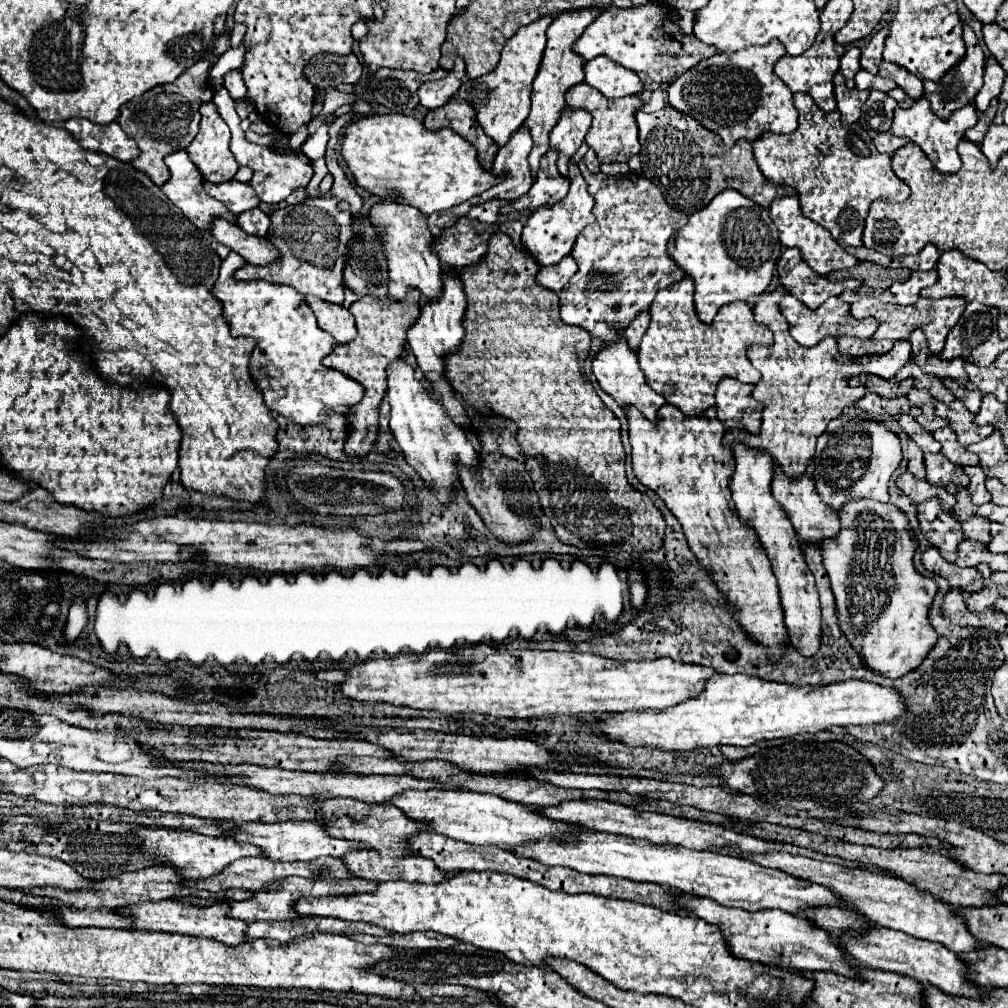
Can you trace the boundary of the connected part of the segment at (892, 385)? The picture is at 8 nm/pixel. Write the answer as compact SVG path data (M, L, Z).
M861 376L859 378L863 386L867 386L867 390L875 392L881 398L897 398L897 396L907 396L907 392L913 388L913 382L905 380L905 382L885 382L883 378L869 378L869 376Z

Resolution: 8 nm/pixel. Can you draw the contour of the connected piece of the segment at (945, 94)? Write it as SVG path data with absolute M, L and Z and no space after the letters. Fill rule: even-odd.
M963 26L963 38L965 38L965 46L967 46L967 54L965 58L959 62L959 66L955 66L955 70L949 70L941 82L925 82L923 88L923 96L929 100L933 112L939 118L949 118L957 108L967 106L969 102L973 102L977 90L983 86L983 68L985 68L985 56L983 50L979 46L979 40L975 36L975 32L969 26Z

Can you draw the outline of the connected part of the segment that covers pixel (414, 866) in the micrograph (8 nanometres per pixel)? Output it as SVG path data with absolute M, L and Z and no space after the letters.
M351 850L341 858L345 868L351 876L365 878L371 882L389 882L389 880L415 880L423 884L443 882L453 874L441 874L433 866L433 862L421 856L407 856L407 858L385 858L379 856L375 850Z

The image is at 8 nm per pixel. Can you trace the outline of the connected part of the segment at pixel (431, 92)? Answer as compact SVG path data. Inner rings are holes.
M457 58L455 68L451 72L447 72L447 76L443 80L425 82L425 86L421 86L421 90L417 92L421 98L421 104L427 110L435 110L435 108L445 106L459 90L463 76L465 76L465 62L461 58Z

